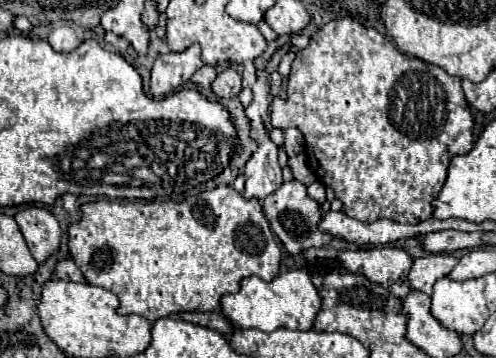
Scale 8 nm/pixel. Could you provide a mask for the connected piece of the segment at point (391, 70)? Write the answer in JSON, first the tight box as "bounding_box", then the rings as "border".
{"bounding_box":[270,17,474,223],"border":[[[344,17],[344,19],[334,19],[326,25],[322,25],[312,37],[306,49],[302,49],[300,53],[296,53],[294,61],[292,61],[292,71],[288,77],[288,99],[282,101],[280,97],[274,97],[270,111],[272,111],[272,127],[278,129],[286,129],[286,127],[296,127],[302,131],[304,139],[306,139],[306,157],[308,163],[312,165],[316,177],[330,189],[334,189],[336,199],[342,201],[342,213],[346,213],[352,219],[358,221],[376,221],[376,219],[392,219],[398,223],[422,223],[426,219],[432,217],[432,199],[440,193],[440,187],[446,181],[446,173],[448,173],[448,163],[452,159],[452,155],[466,155],[472,149],[474,137],[472,137],[472,113],[470,107],[466,103],[462,85],[458,77],[448,75],[444,69],[426,63],[418,57],[410,57],[406,53],[402,53],[392,41],[388,41],[384,35],[380,35],[376,29],[372,27],[364,27],[360,25],[356,19],[352,17]]]}

